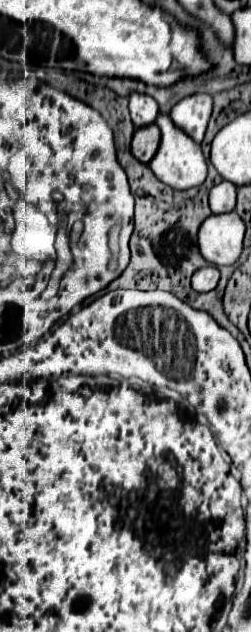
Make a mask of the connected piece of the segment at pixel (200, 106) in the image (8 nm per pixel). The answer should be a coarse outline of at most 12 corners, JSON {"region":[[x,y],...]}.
{"region":[[207,93],[181,99],[171,119],[197,143],[203,141],[213,99]]}

